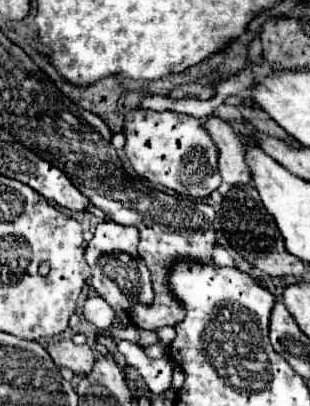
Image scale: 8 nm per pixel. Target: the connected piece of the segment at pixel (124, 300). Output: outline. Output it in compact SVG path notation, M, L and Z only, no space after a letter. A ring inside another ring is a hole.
M109 220L109 222L97 224L95 236L89 242L89 246L85 248L85 260L93 272L91 284L93 284L95 292L99 296L103 296L113 306L113 310L115 310L117 318L123 322L123 326L129 324L127 308L133 304L133 300L151 302L151 296L153 296L149 272L139 258L137 244L139 244L139 230L137 228L121 226L121 224L115 224ZM119 294L123 294L121 300L119 300Z

